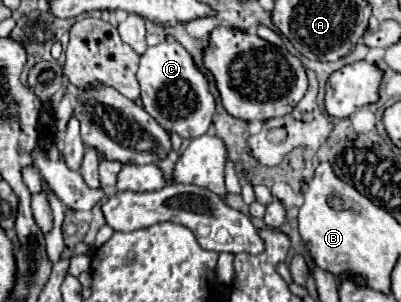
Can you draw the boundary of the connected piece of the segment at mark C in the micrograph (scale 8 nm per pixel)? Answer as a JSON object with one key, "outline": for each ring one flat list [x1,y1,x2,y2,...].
{"outline":[[162,41,154,47,148,47,144,55,140,55,140,65,136,79,140,83,140,99,142,107,170,133,178,133,182,139,194,139,208,131,214,115,214,97,208,87,208,79,196,69,190,53,178,41]]}

